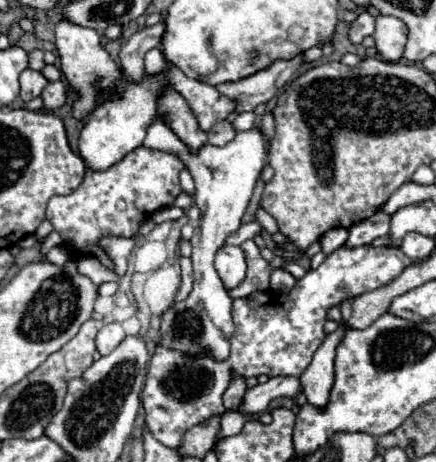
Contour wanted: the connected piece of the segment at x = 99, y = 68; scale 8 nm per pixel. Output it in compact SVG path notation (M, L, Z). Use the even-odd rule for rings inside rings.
M59 20L57 26L55 26L55 44L57 44L57 52L59 52L59 60L61 60L61 70L63 70L63 76L67 80L67 84L77 90L79 94L79 100L73 104L73 116L75 118L85 118L89 112L91 112L91 94L97 92L97 88L93 86L97 78L103 78L99 88L101 90L109 90L121 76L117 64L111 60L111 56L103 50L101 46L101 36L91 30L91 28L83 28L83 26L77 26L69 20Z

